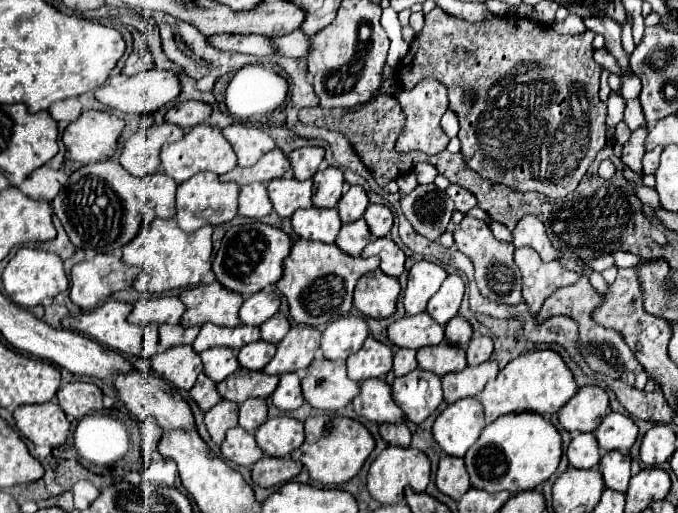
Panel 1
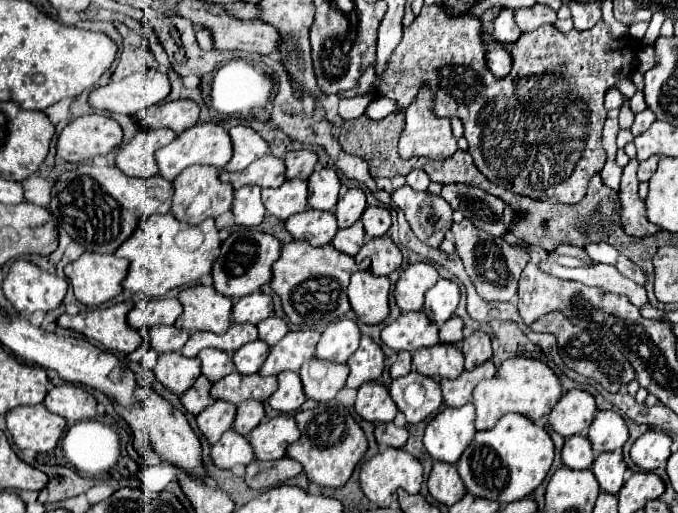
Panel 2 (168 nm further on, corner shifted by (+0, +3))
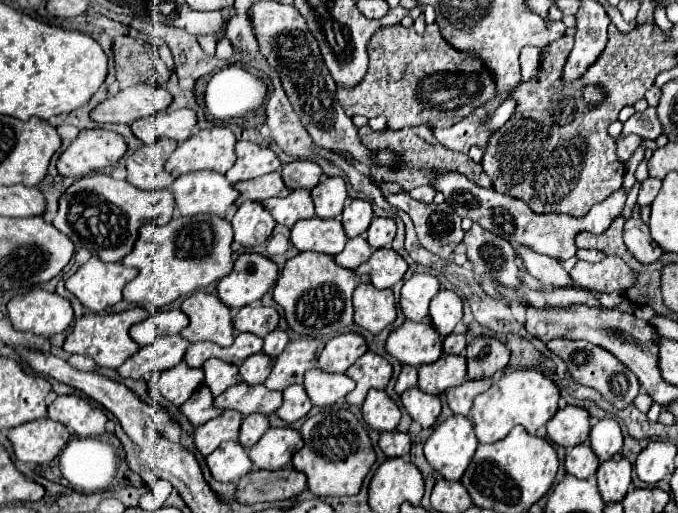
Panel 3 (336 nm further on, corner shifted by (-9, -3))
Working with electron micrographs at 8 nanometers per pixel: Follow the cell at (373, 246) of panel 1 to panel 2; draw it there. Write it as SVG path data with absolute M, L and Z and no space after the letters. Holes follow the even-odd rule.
M377 237L377 239L369 239L361 251L355 255L355 261L361 263L363 259L371 259L371 267L369 271L377 277L381 275L389 275L395 269L399 269L401 265L401 251L399 247L389 239L389 237Z

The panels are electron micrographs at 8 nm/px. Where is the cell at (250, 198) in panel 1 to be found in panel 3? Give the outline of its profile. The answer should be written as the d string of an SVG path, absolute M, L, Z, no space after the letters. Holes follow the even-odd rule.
M258 201L242 203L230 223L234 229L234 241L246 247L264 243L272 235L272 229L276 225L270 211Z

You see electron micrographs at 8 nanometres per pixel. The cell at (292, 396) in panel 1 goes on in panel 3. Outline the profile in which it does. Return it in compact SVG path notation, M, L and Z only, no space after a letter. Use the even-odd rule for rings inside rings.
M290 385L288 389L284 389L284 403L278 409L278 415L286 423L294 423L294 421L306 417L312 407L304 385Z

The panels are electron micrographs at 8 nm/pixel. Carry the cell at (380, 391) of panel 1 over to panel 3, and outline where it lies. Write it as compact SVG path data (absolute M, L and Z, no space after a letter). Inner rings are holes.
M370 389L366 401L362 403L364 421L376 431L392 431L400 423L398 405L386 395L386 391Z

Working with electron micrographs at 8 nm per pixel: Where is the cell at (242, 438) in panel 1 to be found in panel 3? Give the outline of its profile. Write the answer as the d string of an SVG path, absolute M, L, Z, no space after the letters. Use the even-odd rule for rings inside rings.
M224 441L214 453L206 457L210 473L216 481L232 483L252 471L252 459L238 441Z

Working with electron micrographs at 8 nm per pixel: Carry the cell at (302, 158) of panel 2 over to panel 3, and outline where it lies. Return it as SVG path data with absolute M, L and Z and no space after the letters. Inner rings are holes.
M302 159L288 163L282 171L282 179L284 179L288 189L302 187L302 189L310 191L320 181L320 175L322 175L322 169L318 163L302 161Z

